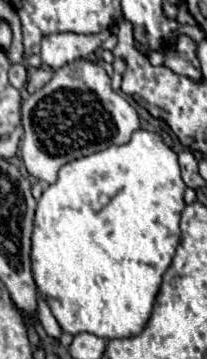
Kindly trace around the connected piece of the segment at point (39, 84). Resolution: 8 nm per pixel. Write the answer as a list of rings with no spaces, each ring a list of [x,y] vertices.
[[[37,68],[31,76],[29,76],[29,80],[27,80],[27,92],[29,94],[33,94],[33,92],[37,92],[39,88],[43,88],[49,80],[51,80],[51,70],[43,70],[43,68]]]

